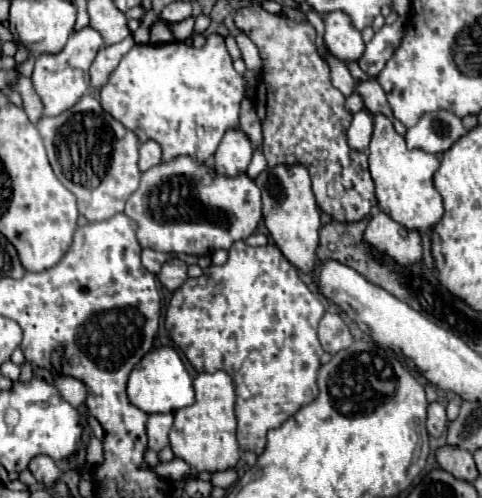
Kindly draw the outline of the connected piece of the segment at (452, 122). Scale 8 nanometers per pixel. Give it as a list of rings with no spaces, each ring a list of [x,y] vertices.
[[[436,110],[424,114],[416,126],[406,130],[404,138],[410,148],[420,148],[430,154],[444,154],[464,134],[466,128],[456,114]]]

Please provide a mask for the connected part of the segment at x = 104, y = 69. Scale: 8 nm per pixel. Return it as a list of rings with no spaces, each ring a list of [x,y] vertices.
[[[124,38],[122,42],[114,44],[114,46],[106,46],[98,50],[96,60],[90,66],[90,86],[94,90],[100,90],[106,86],[110,74],[116,70],[120,58],[134,46],[134,38]]]

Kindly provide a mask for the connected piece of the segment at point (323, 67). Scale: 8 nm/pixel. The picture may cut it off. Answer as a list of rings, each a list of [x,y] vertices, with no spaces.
[[[258,2],[242,6],[234,14],[234,24],[254,40],[262,58],[262,80],[256,88],[254,108],[258,110],[262,132],[264,132],[264,156],[268,168],[278,164],[302,164],[308,168],[316,202],[322,212],[338,222],[360,222],[370,216],[376,206],[374,182],[368,172],[366,152],[348,146],[346,132],[352,122],[352,114],[346,108],[344,94],[332,86],[330,68],[322,60],[316,48],[316,30],[310,22],[290,20],[286,14],[268,14]]]

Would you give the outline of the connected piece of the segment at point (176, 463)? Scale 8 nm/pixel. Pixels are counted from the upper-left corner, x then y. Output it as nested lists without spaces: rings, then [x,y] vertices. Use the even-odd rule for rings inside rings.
[[[178,458],[170,460],[168,464],[158,464],[158,466],[150,468],[150,470],[152,470],[154,474],[166,478],[166,480],[178,480],[178,478],[184,478],[184,476],[190,474],[190,468],[186,466],[186,462],[182,462],[182,460],[178,460]]]

